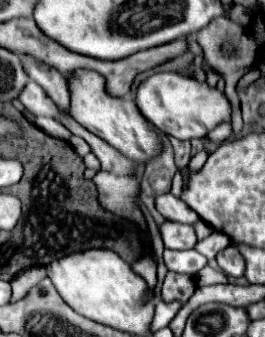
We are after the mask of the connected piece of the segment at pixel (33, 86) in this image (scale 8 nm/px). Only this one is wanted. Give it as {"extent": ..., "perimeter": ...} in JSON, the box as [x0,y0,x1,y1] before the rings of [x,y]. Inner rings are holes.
{"extent":[18,80,58,120],"perimeter":[[[30,80],[30,82],[22,88],[18,100],[24,104],[26,110],[30,110],[30,112],[36,114],[36,116],[50,116],[50,118],[54,118],[54,120],[58,118],[58,108],[54,106],[54,102],[46,96],[46,92],[44,92],[34,80]]]}

